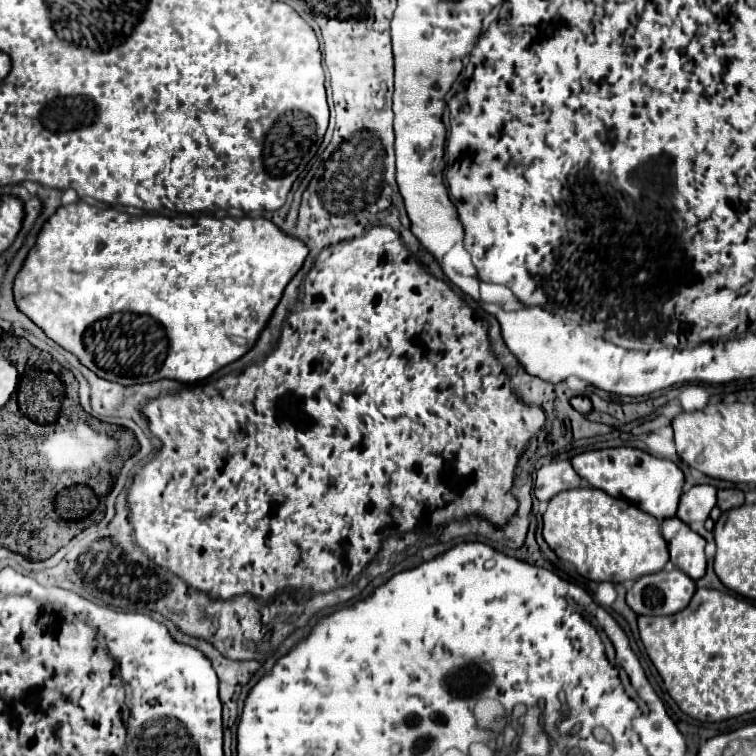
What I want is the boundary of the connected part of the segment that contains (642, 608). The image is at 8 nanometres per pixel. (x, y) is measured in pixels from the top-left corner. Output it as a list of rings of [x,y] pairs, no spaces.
[[[663,569],[639,577],[627,591],[627,605],[637,615],[673,615],[689,605],[695,589],[695,581],[683,571]]]

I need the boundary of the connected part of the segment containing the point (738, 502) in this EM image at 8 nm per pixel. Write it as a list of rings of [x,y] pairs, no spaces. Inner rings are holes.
[[[721,489],[719,491],[719,509],[721,511],[729,511],[733,507],[741,507],[745,503],[743,491],[741,489]]]

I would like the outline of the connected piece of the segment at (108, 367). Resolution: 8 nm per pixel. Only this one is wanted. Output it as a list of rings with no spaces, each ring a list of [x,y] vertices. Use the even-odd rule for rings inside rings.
[[[85,201],[61,205],[41,227],[37,235],[37,243],[29,251],[29,255],[23,261],[23,269],[17,273],[13,283],[13,297],[17,303],[17,309],[25,313],[37,327],[43,329],[43,333],[53,339],[57,345],[61,345],[65,351],[73,353],[87,369],[97,373],[97,377],[103,377],[107,381],[115,381],[121,385],[137,385],[137,383],[151,383],[157,379],[177,379],[181,383],[195,383],[203,381],[209,375],[213,375],[223,365],[239,359],[245,355],[257,341],[259,333],[267,325],[273,309],[277,307],[283,289],[291,281],[291,277],[301,269],[309,249],[295,237],[283,235],[277,225],[273,225],[265,217],[195,217],[191,215],[179,215],[173,218],[164,215],[141,216],[127,215],[115,209],[101,209],[95,205],[87,205]],[[237,337],[241,341],[239,345],[231,339]]]

